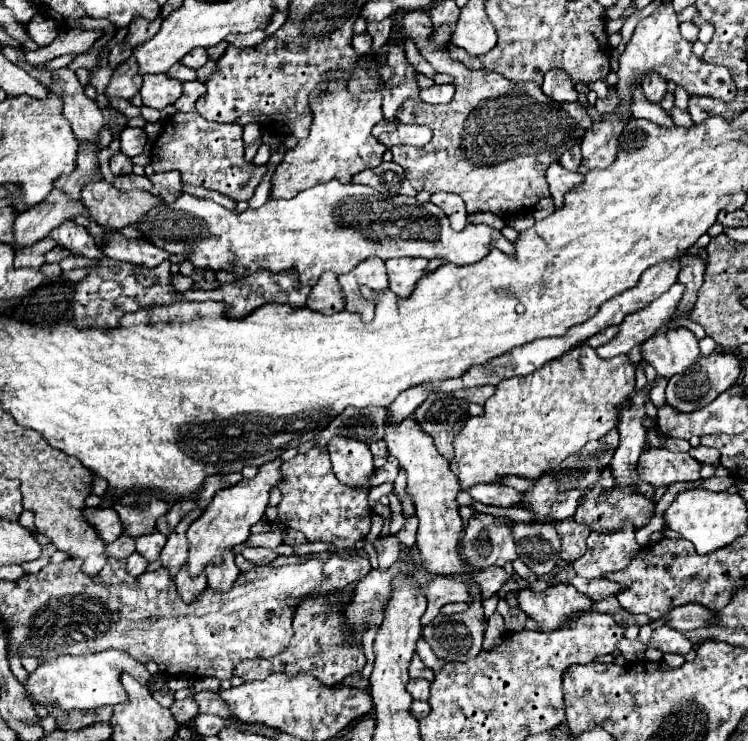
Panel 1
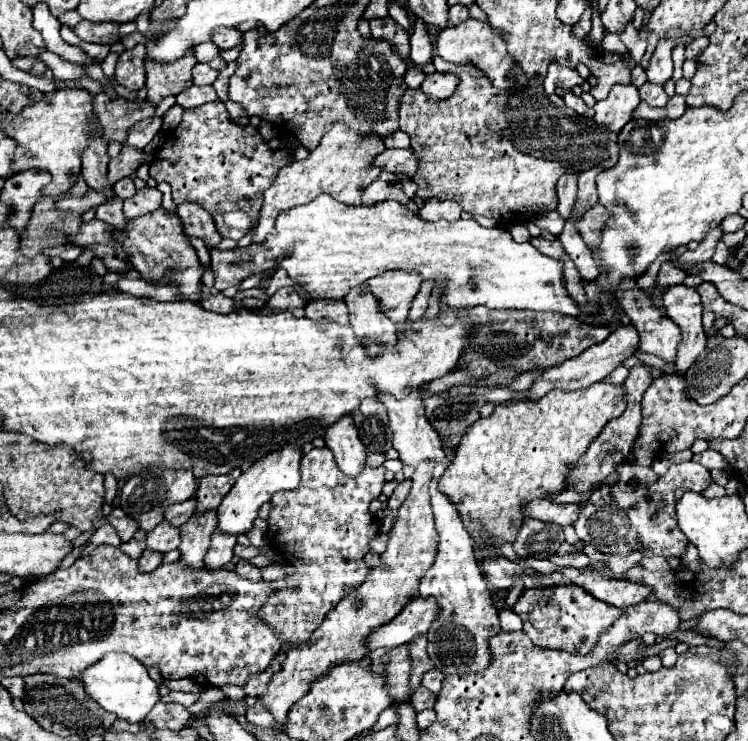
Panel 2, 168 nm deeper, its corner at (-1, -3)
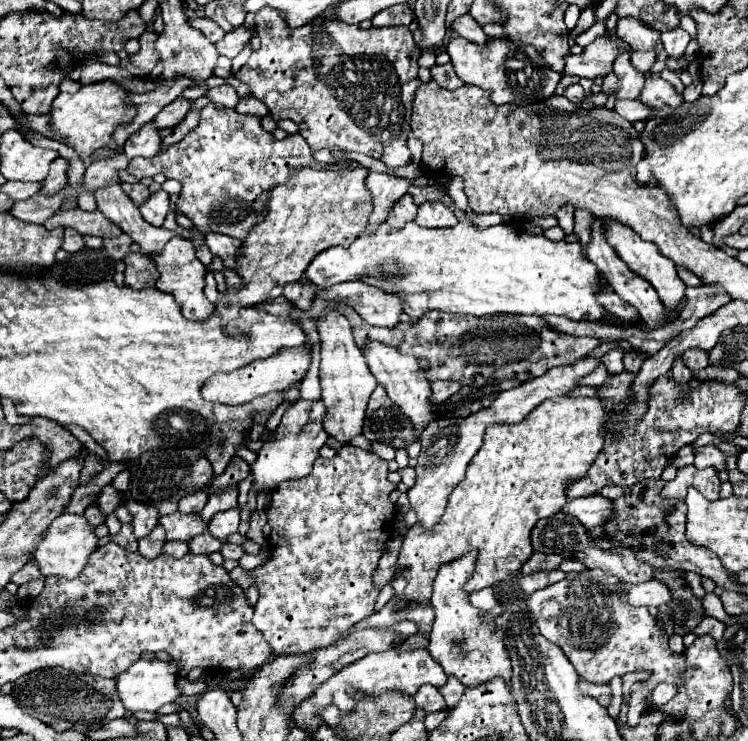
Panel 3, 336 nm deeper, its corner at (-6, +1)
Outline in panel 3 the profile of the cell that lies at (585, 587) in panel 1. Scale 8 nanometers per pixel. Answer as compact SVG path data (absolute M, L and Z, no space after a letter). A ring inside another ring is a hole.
M655 579L647 581L647 583L639 583L639 585L629 585L629 583L621 583L619 585L621 593L627 595L627 599L631 599L631 603L635 605L645 605L645 607L661 607L667 605L671 601L671 591L665 583L659 583Z

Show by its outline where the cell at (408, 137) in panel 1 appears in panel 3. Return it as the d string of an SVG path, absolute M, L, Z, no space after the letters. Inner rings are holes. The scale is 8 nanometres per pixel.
M369 173L367 175L365 187L369 189L371 201L373 201L373 213L369 215L369 225L367 225L369 231L373 231L377 225L387 221L391 207L407 193L409 185L411 183L407 179L391 177L385 173Z

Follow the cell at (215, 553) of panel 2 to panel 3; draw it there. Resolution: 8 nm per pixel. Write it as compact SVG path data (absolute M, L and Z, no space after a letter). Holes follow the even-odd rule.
M233 507L233 509L227 509L227 511L219 511L213 515L211 523L209 523L209 533L217 539L221 539L225 543L227 535L235 533L239 529L239 507Z

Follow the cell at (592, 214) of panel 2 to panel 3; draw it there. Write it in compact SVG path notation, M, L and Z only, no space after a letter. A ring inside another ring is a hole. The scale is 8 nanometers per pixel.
M605 219L605 227L607 227L607 241L609 245L615 247L615 251L619 253L619 257L629 265L631 271L635 271L639 277L643 277L645 281L649 281L653 285L653 289L657 291L661 303L665 309L677 309L679 303L685 297L685 283L679 279L675 263L671 259L667 259L665 255L661 255L659 247L655 243L643 241L639 235L635 235L635 231L631 231L629 227L613 221L613 219Z

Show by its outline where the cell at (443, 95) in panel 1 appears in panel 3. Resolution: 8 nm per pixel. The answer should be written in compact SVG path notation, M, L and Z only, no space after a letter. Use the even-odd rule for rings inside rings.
M451 63L431 67L431 75L433 75L433 81L437 81L443 89L449 89L449 91L459 89L459 87L465 85L465 83L455 75L455 69L451 67Z

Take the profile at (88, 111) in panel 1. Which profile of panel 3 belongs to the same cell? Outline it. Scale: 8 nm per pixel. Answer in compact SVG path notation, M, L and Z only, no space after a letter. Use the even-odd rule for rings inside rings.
M111 185L95 193L97 209L113 221L123 233L127 233L145 255L159 255L167 241L181 237L177 231L165 227L151 227L139 213L139 207L123 193L121 185Z

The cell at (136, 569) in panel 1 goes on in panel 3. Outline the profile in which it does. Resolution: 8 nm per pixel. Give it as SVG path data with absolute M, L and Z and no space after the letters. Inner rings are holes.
M167 541L165 543L165 553L175 557L175 559L181 559L189 553L189 543L185 543L185 541Z

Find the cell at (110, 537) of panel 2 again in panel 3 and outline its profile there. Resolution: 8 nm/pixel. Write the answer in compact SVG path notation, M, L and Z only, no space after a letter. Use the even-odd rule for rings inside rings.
M123 525L121 531L117 535L113 535L113 541L125 551L131 551L131 553L137 551L137 539L133 535L133 527L131 525Z

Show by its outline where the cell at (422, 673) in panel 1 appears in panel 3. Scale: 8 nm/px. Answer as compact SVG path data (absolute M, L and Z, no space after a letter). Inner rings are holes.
M451 677L447 679L445 687L443 687L443 689L439 689L439 693L445 697L445 701L447 701L447 707L449 707L449 709L453 709L453 707L459 703L459 699L461 699L463 691L465 691L465 687L463 687L457 679L451 679Z

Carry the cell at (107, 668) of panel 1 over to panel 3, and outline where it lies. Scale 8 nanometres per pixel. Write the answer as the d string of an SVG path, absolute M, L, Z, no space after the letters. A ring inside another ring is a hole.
M153 659L153 661L137 661L137 663L133 663L125 673L121 673L115 679L125 709L131 711L131 713L135 713L135 711L157 711L161 705L177 701L181 697L181 691L177 687L179 673L181 673L181 669L179 669L177 661Z

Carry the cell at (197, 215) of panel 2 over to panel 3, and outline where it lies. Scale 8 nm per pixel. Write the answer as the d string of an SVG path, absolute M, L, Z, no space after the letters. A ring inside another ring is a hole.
M207 235L205 241L207 241L211 253L223 259L225 267L235 269L235 255L237 255L237 249L241 245L239 239L231 239L227 235Z

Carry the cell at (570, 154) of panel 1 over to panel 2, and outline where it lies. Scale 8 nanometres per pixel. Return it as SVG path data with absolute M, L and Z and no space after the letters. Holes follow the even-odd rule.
M572 171L572 175L564 173L560 179L558 179L558 185L556 185L556 191L558 191L558 213L566 219L566 211L570 211L570 207L574 205L574 199L576 199L576 175Z

